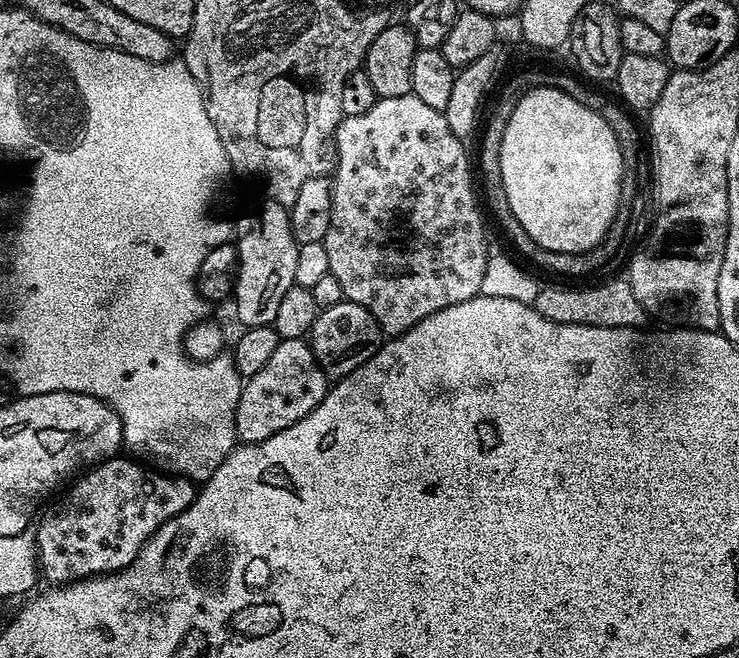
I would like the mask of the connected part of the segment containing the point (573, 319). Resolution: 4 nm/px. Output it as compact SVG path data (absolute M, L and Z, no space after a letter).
M627 279L608 280L605 284L592 284L589 288L563 288L560 284L544 284L534 301L534 306L542 318L563 324L582 326L602 326L603 328L640 328L646 313L634 298Z

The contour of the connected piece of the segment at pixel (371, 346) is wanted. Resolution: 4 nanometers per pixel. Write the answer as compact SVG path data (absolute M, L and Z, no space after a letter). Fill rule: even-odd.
M343 299L334 306L323 309L317 315L316 320L312 323L310 343L314 358L320 364L324 375L329 378L339 378L349 376L354 370L358 370L358 366L365 364L380 349L382 333L374 314L370 314L370 310L366 310L366 306L358 306L358 302Z

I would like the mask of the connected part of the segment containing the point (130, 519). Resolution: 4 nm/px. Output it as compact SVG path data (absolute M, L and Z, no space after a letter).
M132 458L120 459L105 460L87 469L71 485L73 488L69 487L61 500L39 517L34 528L36 563L39 575L45 576L49 585L121 572L138 558L145 542L166 521L194 502L198 488L193 481Z

